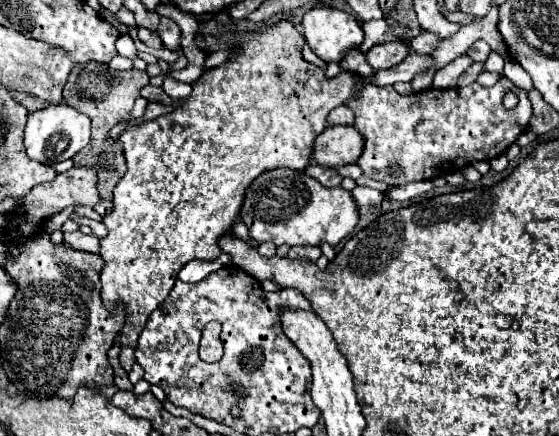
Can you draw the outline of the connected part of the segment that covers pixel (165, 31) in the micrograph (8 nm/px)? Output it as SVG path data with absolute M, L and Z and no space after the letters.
M162 17L158 33L160 33L160 39L162 39L166 49L170 49L170 51L178 51L180 49L180 27L172 19Z

